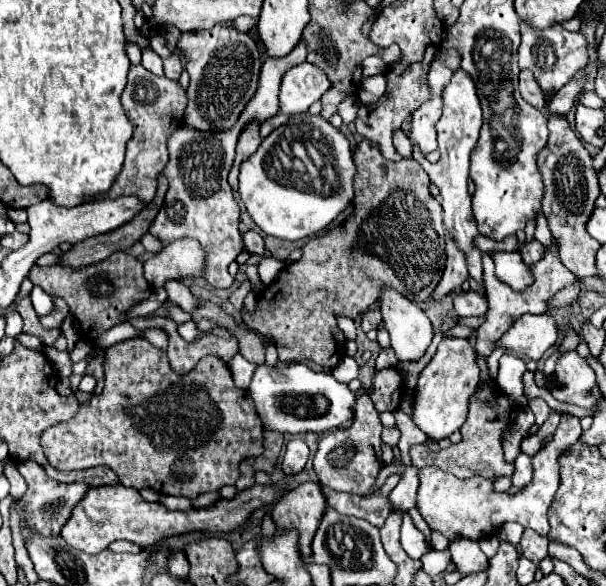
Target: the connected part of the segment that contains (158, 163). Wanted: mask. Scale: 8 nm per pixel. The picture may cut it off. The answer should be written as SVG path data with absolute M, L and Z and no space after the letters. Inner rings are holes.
M131 65L127 75L127 87L121 95L121 103L125 107L127 117L133 121L133 137L127 141L123 171L113 183L111 191L105 197L117 199L121 195L137 195L141 201L151 203L157 191L157 177L163 173L167 165L167 139L171 133L183 125L183 113L187 105L185 89L179 81L171 81L167 77L157 77L147 71L143 65Z

